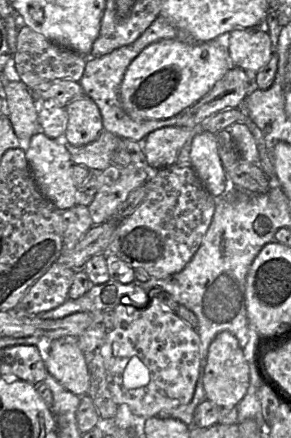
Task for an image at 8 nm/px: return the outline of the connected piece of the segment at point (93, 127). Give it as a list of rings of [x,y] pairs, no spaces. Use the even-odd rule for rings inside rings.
[[[86,94],[69,102],[66,111],[68,123],[64,134],[69,145],[86,145],[94,141],[103,131],[99,108]]]

